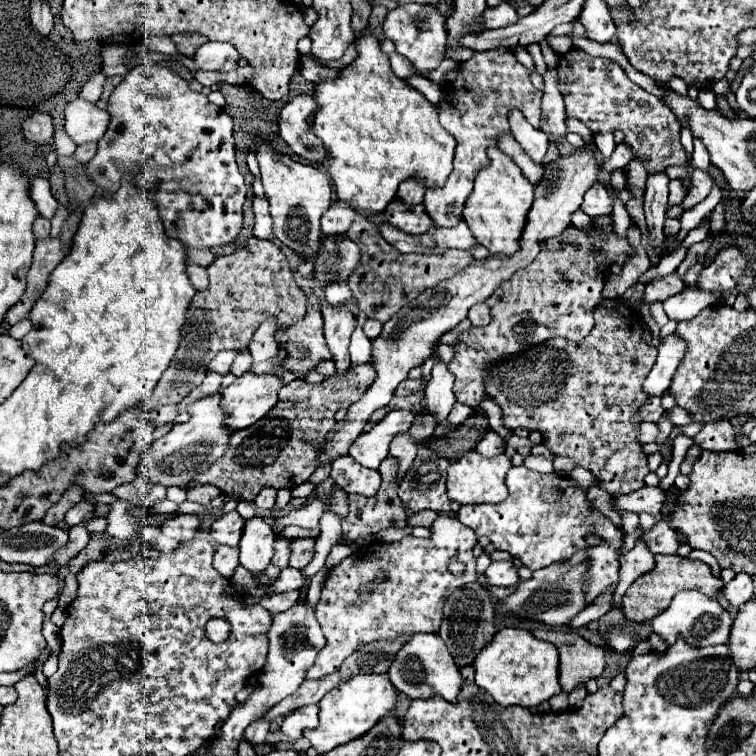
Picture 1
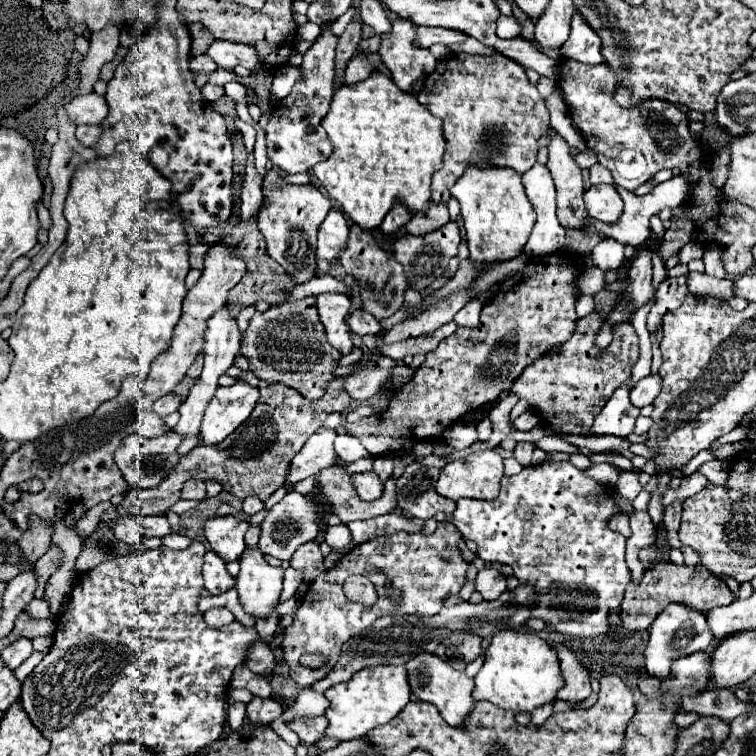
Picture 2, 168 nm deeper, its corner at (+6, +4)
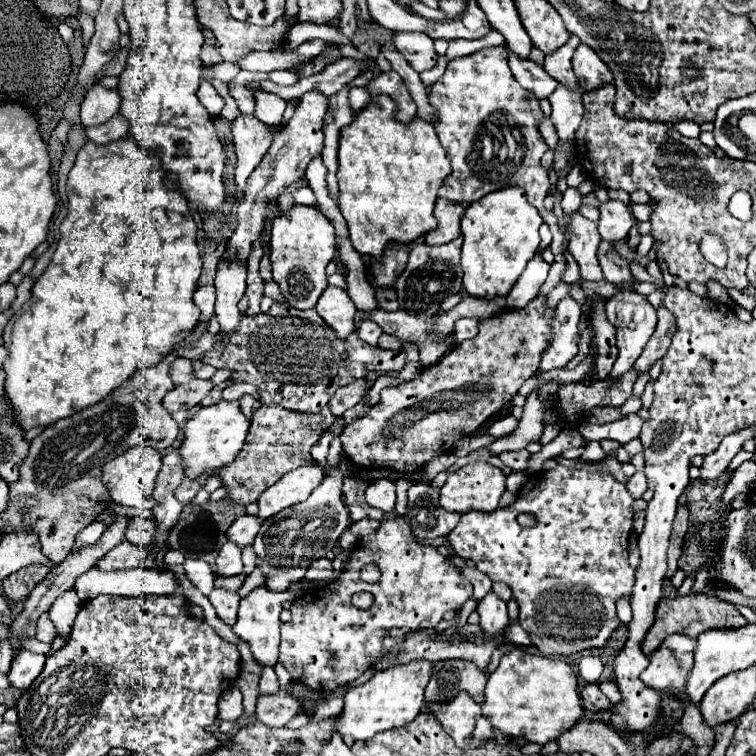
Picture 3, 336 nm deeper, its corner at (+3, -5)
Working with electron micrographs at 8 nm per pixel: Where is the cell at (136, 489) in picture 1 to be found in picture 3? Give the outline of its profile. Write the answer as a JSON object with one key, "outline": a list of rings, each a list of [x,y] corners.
{"outline":[[[123,541],[117,547],[113,547],[103,559],[99,559],[97,567],[103,571],[111,571],[111,569],[135,569],[141,565],[145,557],[145,551],[131,543],[131,541]]]}

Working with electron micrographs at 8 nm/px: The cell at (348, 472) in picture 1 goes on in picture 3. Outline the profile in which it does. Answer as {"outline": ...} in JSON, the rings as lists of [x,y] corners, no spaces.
{"outline":[[[375,479],[365,489],[365,501],[367,505],[381,509],[385,513],[391,513],[395,509],[395,483],[389,479]]]}

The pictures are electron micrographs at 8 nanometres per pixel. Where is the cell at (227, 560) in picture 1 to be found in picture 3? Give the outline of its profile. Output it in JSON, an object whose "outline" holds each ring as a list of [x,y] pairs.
{"outline":[[[215,587],[211,591],[211,595],[209,595],[209,601],[213,603],[217,615],[225,623],[229,623],[229,625],[235,623],[235,615],[237,615],[237,607],[239,607],[239,595],[237,595],[237,591]]]}

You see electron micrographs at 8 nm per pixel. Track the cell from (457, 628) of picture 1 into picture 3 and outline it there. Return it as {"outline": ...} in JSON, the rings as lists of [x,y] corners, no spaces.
{"outline":[[[449,659],[449,661],[439,661],[433,667],[433,675],[429,679],[427,691],[425,691],[425,699],[433,699],[433,701],[447,701],[451,697],[455,697],[459,691],[469,691],[475,693],[479,691],[479,695],[485,691],[487,685],[487,675],[483,675],[483,671],[471,663],[471,661],[463,661],[463,659]]]}

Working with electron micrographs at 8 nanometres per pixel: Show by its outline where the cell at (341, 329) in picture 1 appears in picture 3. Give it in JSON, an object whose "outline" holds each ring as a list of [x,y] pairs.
{"outline":[[[329,285],[317,301],[317,313],[337,333],[339,339],[349,337],[355,331],[355,303],[351,303],[345,289]]]}

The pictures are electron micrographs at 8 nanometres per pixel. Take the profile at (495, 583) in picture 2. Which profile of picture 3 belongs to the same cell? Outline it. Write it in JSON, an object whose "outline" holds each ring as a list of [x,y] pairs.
{"outline":[[[489,591],[477,605],[477,613],[481,615],[481,627],[483,627],[483,633],[487,637],[495,637],[495,633],[501,633],[507,623],[509,623],[509,617],[507,617],[507,605],[501,597],[497,597],[493,591]]]}

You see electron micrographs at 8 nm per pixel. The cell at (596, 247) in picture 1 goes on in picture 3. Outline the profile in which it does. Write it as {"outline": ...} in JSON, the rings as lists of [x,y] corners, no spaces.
{"outline":[[[537,295],[523,309],[505,309],[493,317],[479,321],[477,337],[457,343],[439,363],[425,367],[415,379],[405,381],[397,387],[383,389],[381,401],[371,407],[365,417],[357,419],[351,425],[345,425],[339,437],[347,459],[351,459],[357,467],[391,467],[399,473],[407,473],[421,469],[433,457],[451,451],[459,437],[473,433],[487,417],[499,411],[505,403],[511,403],[519,387],[537,373],[543,351],[549,347],[553,319],[555,309],[547,307],[545,295]]]}

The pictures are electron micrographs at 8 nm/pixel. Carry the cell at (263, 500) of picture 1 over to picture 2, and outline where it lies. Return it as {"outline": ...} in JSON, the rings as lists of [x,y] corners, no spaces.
{"outline":[[[248,496],[246,500],[244,500],[244,514],[246,516],[254,516],[254,514],[258,514],[260,510],[264,508],[264,504],[262,504],[262,500],[260,498],[256,498],[256,496]]]}

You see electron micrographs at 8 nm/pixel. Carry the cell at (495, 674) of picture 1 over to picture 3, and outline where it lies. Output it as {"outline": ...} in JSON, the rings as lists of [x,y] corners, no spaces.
{"outline":[[[515,647],[501,657],[497,671],[489,675],[481,709],[489,723],[505,735],[515,739],[525,737],[531,743],[545,745],[547,741],[557,739],[559,733],[571,727],[581,715],[577,675],[573,667],[561,659],[531,655]]]}

